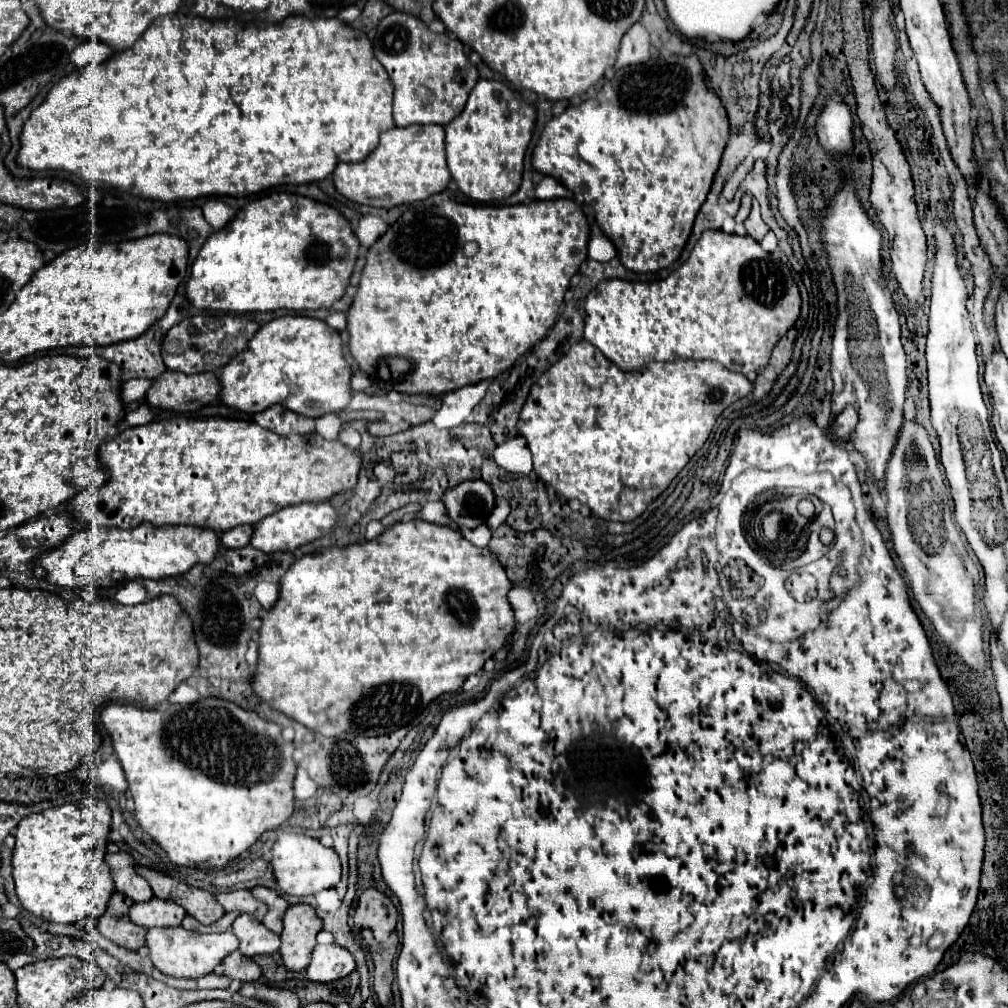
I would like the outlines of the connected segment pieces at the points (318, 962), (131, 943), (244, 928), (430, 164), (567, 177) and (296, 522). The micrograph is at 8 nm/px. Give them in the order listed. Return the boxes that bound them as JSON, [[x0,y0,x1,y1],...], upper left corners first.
[[306,944,354,982],[98,892,148,950],[232,914,280,958],[334,126,452,208],[532,54,728,272],[250,502,338,552]]

